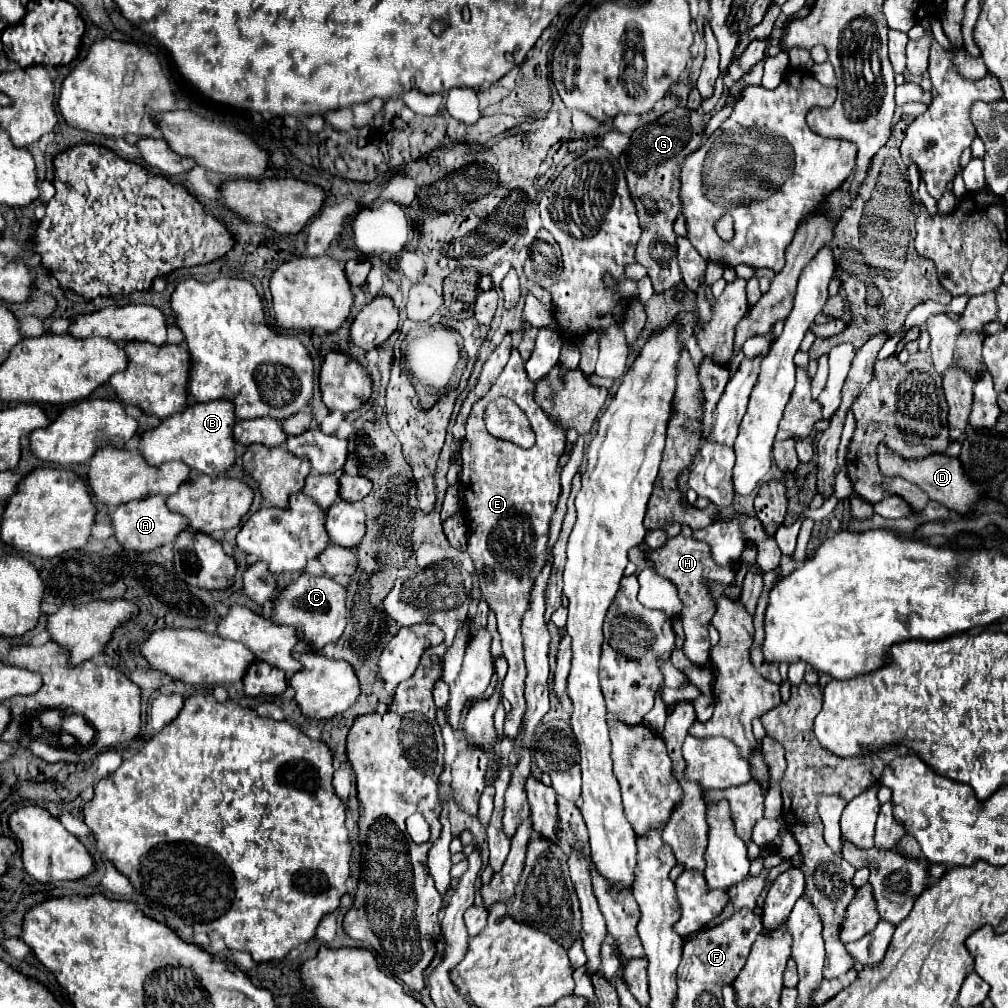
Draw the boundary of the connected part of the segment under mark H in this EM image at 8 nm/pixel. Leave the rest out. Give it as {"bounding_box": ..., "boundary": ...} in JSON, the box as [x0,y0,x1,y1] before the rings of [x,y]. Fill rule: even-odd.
{"bounding_box":[629,537,735,667],"boundary":[[[675,537],[669,539],[659,551],[649,551],[649,561],[643,559],[643,551],[641,547],[635,547],[629,551],[629,561],[633,561],[639,569],[645,567],[657,567],[661,569],[659,573],[667,579],[671,579],[671,583],[675,583],[677,591],[679,591],[679,599],[683,601],[683,611],[681,611],[681,621],[683,621],[683,629],[685,629],[685,645],[683,651],[685,655],[699,667],[703,667],[709,661],[709,623],[711,617],[717,611],[717,603],[711,595],[711,587],[707,585],[707,581],[719,583],[719,585],[733,585],[735,583],[735,567],[719,567],[719,563],[715,563],[711,559],[711,549],[707,547],[707,543],[699,543],[691,537]]]}

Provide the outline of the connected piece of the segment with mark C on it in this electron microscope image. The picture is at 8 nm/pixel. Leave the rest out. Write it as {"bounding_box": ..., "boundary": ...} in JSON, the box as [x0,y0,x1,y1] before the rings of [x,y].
{"bounding_box":[275,573,347,647],"boundary":[[[303,573],[293,585],[279,593],[279,601],[275,603],[275,623],[291,625],[299,631],[301,639],[311,647],[325,647],[327,643],[335,643],[347,625],[347,609],[345,609],[347,589],[335,583],[331,577],[311,577]]]}

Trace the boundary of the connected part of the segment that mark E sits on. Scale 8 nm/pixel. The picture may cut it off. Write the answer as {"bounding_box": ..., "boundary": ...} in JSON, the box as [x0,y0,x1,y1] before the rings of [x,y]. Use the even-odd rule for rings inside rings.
{"bounding_box":[459,349,567,737],"boundary":[[[513,349],[511,351],[511,359],[507,361],[507,365],[503,367],[501,375],[497,377],[497,381],[491,385],[489,393],[483,395],[471,409],[469,417],[467,417],[467,435],[461,443],[461,455],[463,455],[463,471],[459,475],[461,487],[463,487],[463,505],[467,509],[467,519],[469,519],[469,539],[467,539],[467,553],[473,559],[475,565],[475,573],[479,577],[479,589],[483,593],[483,599],[489,603],[491,611],[495,613],[497,619],[497,631],[501,635],[501,645],[503,645],[503,655],[509,663],[509,671],[503,679],[503,697],[511,703],[511,711],[505,717],[505,735],[507,737],[515,737],[523,711],[525,711],[525,697],[523,697],[523,685],[525,685],[525,667],[523,667],[523,637],[521,637],[521,619],[523,613],[527,611],[529,603],[531,603],[531,587],[535,583],[535,575],[539,575],[539,569],[543,567],[543,563],[547,563],[549,559],[549,551],[547,551],[547,531],[549,531],[549,523],[551,523],[551,515],[557,509],[559,497],[561,497],[561,483],[559,483],[559,459],[565,453],[565,445],[567,445],[567,429],[559,427],[559,423],[555,423],[537,403],[535,403],[535,383],[531,383],[531,379],[525,373],[525,361],[521,359],[519,351]],[[497,397],[508,397],[511,401],[515,401],[519,405],[519,409],[527,415],[533,431],[535,431],[535,445],[531,449],[521,449],[515,443],[509,441],[499,441],[493,435],[489,435],[489,431],[485,429],[485,421],[483,421],[483,413],[489,401],[493,401]]]}

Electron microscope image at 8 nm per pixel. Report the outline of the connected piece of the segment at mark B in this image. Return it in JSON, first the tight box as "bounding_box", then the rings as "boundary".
{"bounding_box":[141,401,235,475],"boundary":[[[207,401],[189,405],[183,413],[165,419],[157,429],[147,431],[141,437],[143,457],[151,465],[161,465],[165,461],[185,461],[193,471],[203,475],[221,475],[235,465],[235,413],[231,401]]]}

